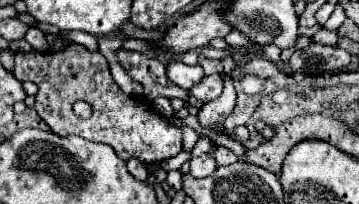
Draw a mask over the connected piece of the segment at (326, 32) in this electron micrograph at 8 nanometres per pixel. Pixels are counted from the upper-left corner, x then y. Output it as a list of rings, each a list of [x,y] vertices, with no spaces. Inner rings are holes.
[[[321,27],[321,29],[313,35],[313,41],[317,41],[317,43],[325,43],[325,45],[335,45],[337,39],[339,39],[337,31],[331,31],[331,29],[325,29],[325,27]]]

